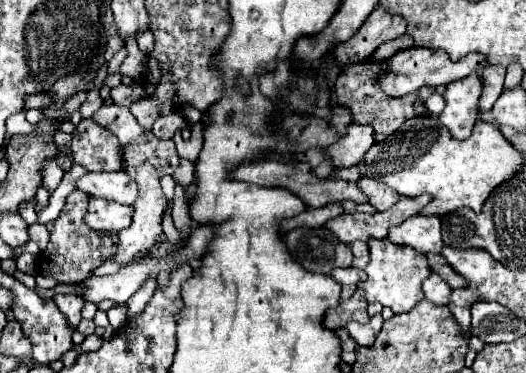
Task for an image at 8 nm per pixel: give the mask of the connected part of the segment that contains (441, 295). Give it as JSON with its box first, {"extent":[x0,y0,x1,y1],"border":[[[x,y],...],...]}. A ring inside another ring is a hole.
{"extent":[422,273,450,305],"border":[[[432,273],[424,283],[422,283],[422,289],[424,289],[424,299],[430,299],[430,303],[434,305],[446,305],[450,301],[450,285],[446,281],[440,279],[440,275]]]}

